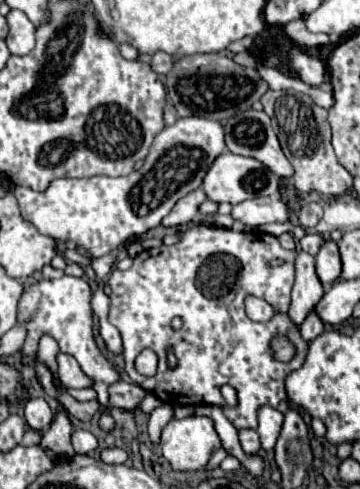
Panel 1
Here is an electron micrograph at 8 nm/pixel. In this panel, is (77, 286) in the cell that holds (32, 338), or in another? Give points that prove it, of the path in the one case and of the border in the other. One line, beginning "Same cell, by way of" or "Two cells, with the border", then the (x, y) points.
Same cell, by way of (61, 312)

